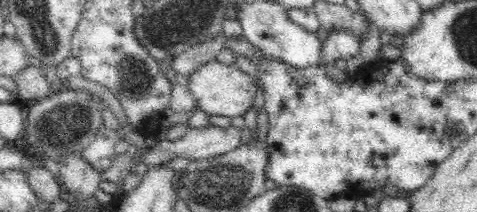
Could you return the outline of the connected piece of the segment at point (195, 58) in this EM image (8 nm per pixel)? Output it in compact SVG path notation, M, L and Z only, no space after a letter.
M218 33L214 39L189 47L174 58L172 70L176 74L192 76L202 65L215 61L218 53L225 48L224 33Z

